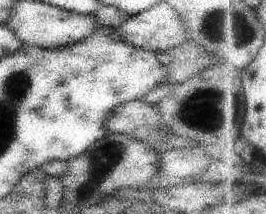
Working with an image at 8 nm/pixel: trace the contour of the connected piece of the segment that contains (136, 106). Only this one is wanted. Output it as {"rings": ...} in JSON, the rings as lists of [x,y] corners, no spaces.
{"rings":[[[136,99],[117,106],[105,120],[107,133],[116,133],[132,137],[164,154],[165,141],[178,141],[170,127],[164,122],[158,103],[148,103],[145,99]]]}

